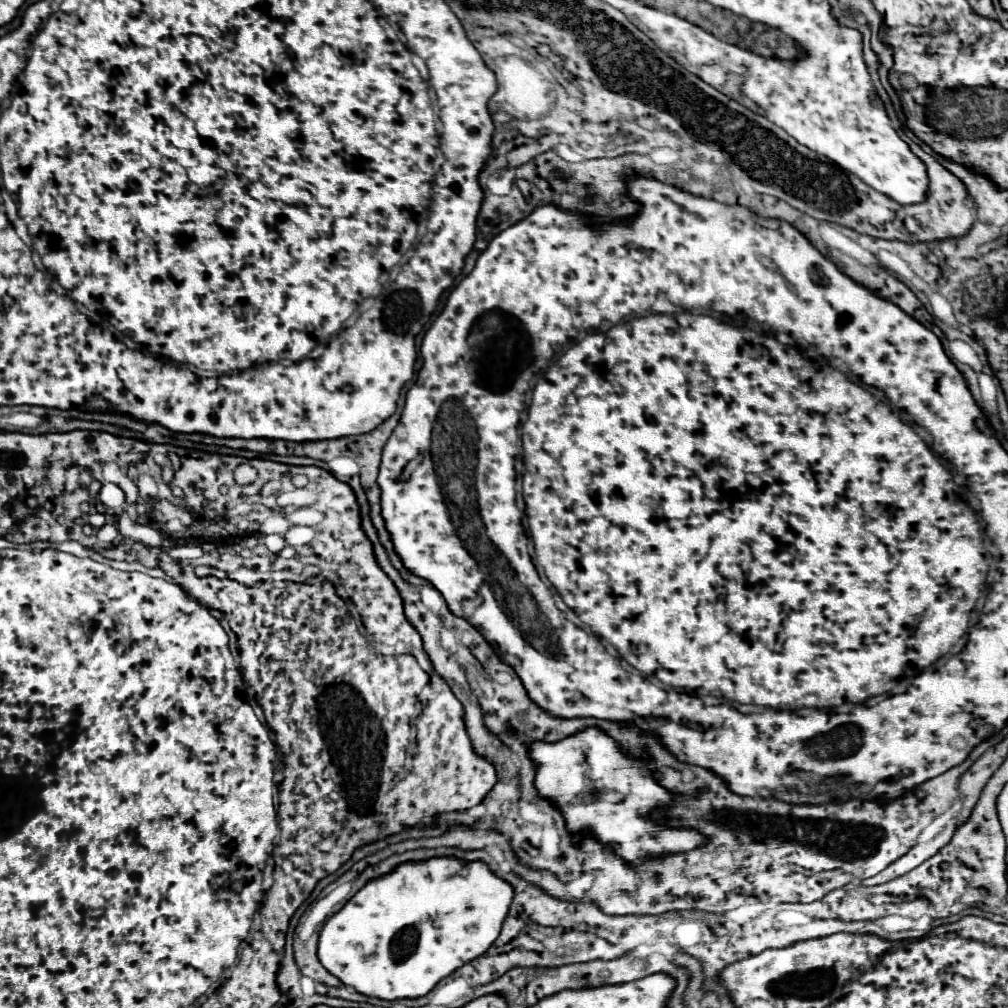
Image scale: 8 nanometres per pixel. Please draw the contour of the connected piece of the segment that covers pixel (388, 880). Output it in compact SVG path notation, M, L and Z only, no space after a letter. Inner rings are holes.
M456 858L406 862L394 872L368 882L340 912L324 922L318 940L318 958L330 974L360 994L380 1000L420 998L442 978L482 956L492 946L508 914L512 896L512 886L494 876L482 862L464 864Z

